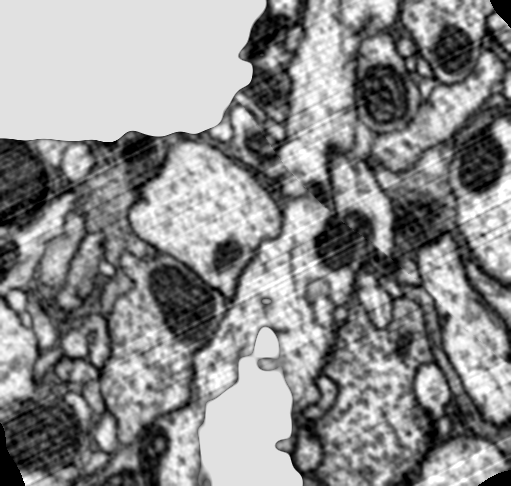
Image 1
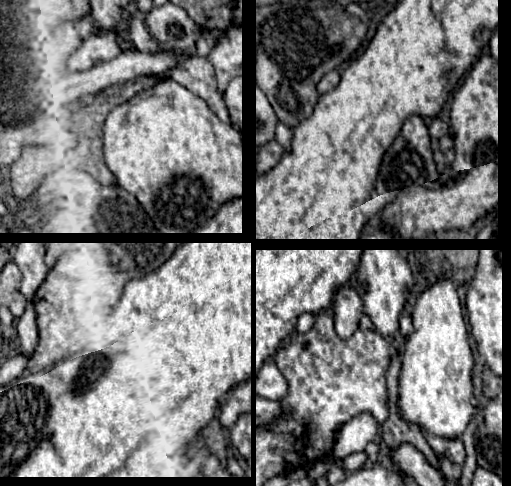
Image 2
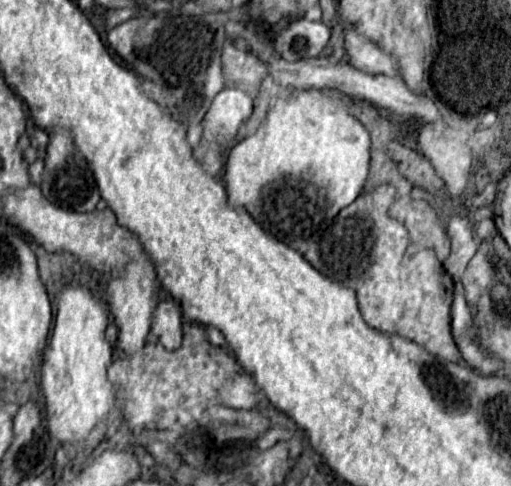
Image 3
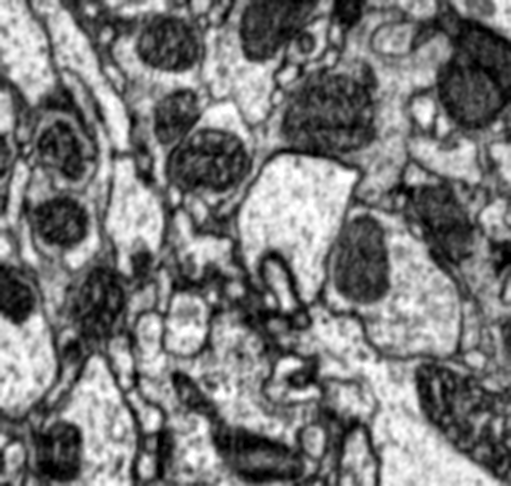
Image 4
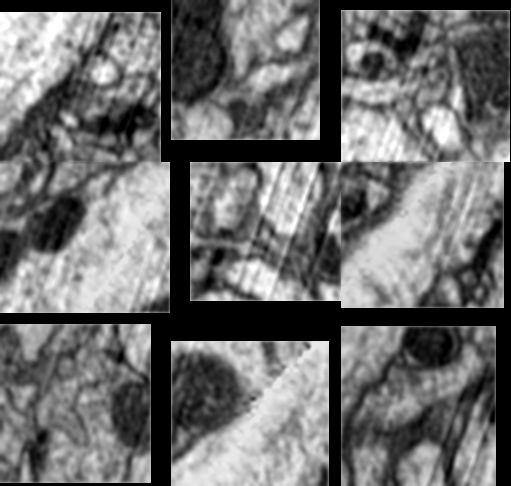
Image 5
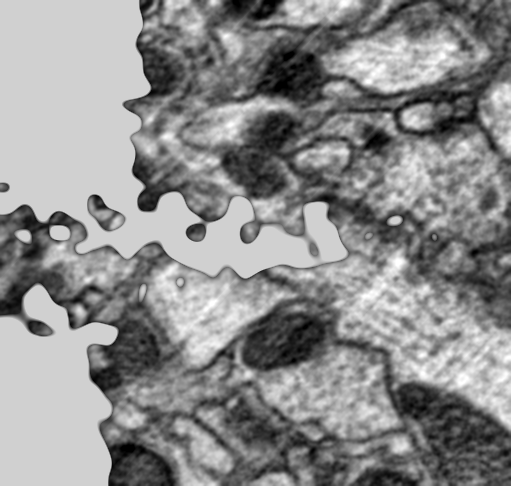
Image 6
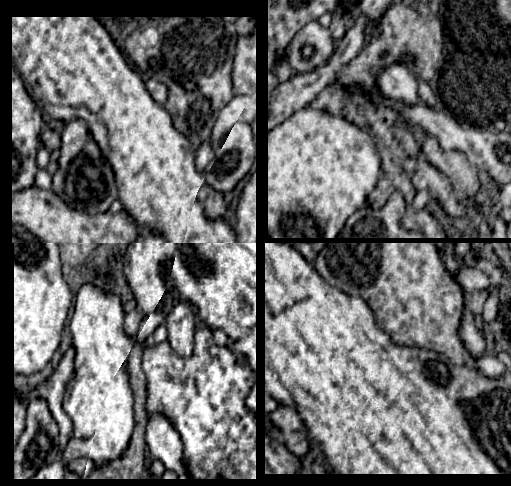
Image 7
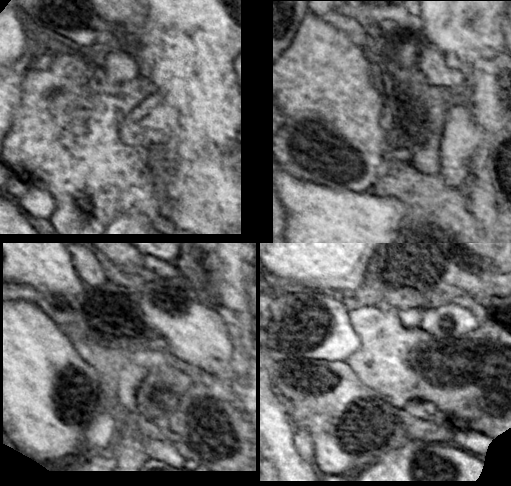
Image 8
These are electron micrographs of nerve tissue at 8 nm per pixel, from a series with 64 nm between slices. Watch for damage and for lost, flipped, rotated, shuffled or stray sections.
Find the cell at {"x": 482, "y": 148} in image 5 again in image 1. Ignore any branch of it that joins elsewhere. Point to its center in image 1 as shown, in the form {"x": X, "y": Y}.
{"x": 273, "y": 128}

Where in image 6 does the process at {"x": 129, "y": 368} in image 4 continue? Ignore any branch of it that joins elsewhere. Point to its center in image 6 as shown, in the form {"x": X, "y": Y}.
{"x": 345, "y": 89}

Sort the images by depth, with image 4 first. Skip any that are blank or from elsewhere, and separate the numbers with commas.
4, 8, 6, 1, 7, 2, 3, 5

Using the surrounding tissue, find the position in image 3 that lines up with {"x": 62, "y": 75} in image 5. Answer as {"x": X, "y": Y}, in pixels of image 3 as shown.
{"x": 274, "y": 396}

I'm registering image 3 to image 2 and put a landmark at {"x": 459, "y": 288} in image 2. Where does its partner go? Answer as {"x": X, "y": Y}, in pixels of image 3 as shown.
{"x": 58, "y": 300}

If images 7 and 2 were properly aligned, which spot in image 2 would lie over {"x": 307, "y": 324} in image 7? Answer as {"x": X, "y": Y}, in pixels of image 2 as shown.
{"x": 219, "y": 296}

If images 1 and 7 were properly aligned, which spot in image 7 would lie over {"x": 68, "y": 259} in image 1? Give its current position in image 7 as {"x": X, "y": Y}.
{"x": 451, "y": 177}

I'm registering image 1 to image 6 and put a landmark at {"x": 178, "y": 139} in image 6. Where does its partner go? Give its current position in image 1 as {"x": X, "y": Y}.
{"x": 324, "y": 132}

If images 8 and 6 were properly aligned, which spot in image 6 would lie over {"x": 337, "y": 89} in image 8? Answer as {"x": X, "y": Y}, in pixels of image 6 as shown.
{"x": 326, "y": 395}

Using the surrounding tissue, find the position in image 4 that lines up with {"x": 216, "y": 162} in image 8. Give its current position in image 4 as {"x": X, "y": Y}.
{"x": 295, "y": 307}

